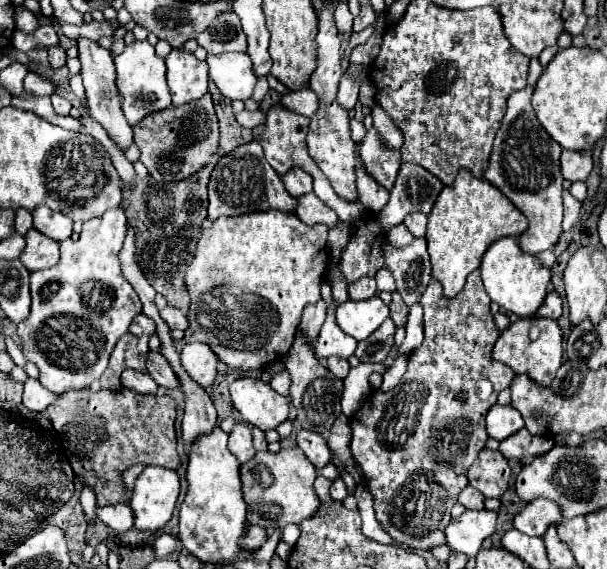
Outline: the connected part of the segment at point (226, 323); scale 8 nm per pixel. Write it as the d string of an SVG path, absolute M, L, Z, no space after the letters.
M277 210L217 218L211 228L201 232L195 260L185 274L185 284L191 294L185 342L207 344L221 362L235 370L263 368L267 362L275 362L287 354L295 342L303 308L321 298L319 290L329 262L327 234L329 228L325 224L307 226L295 214L283 214Z

